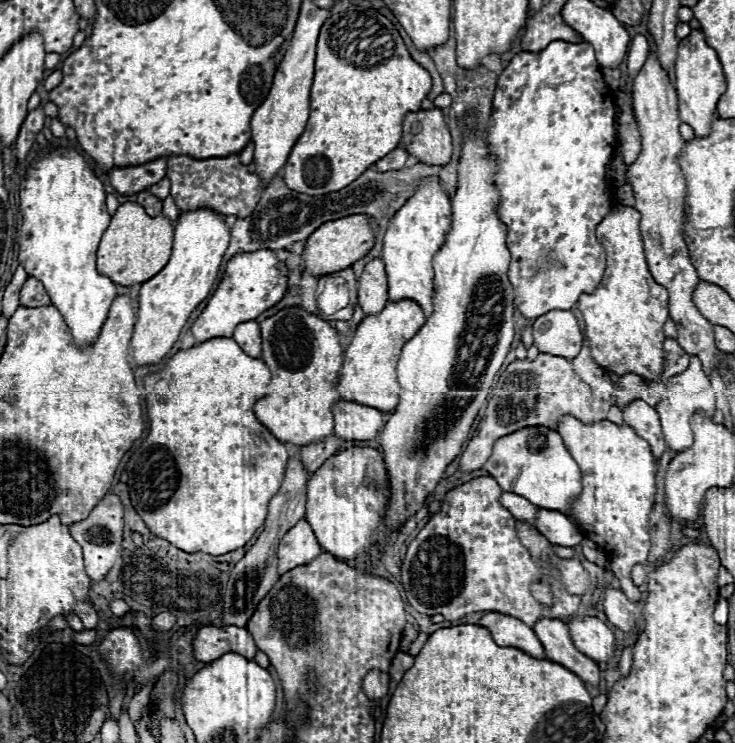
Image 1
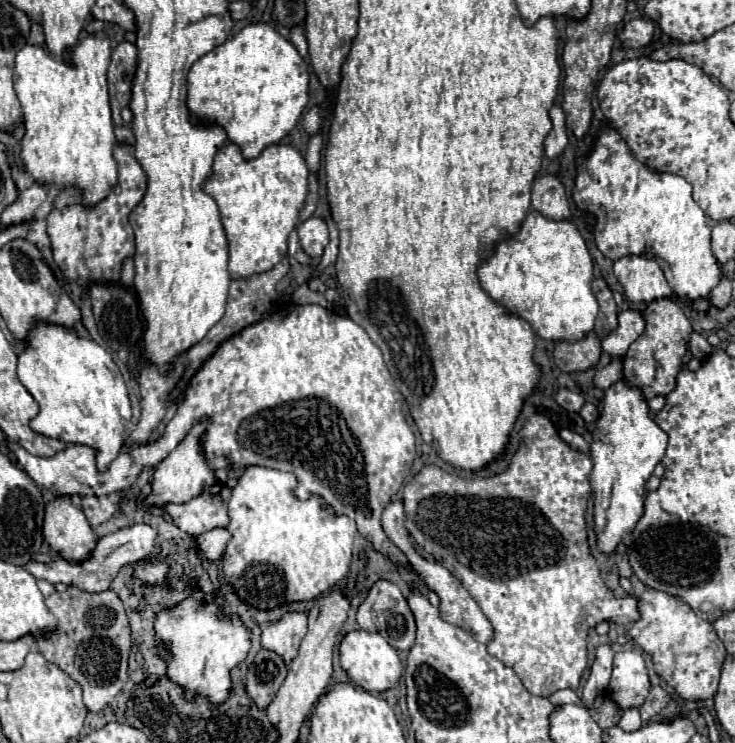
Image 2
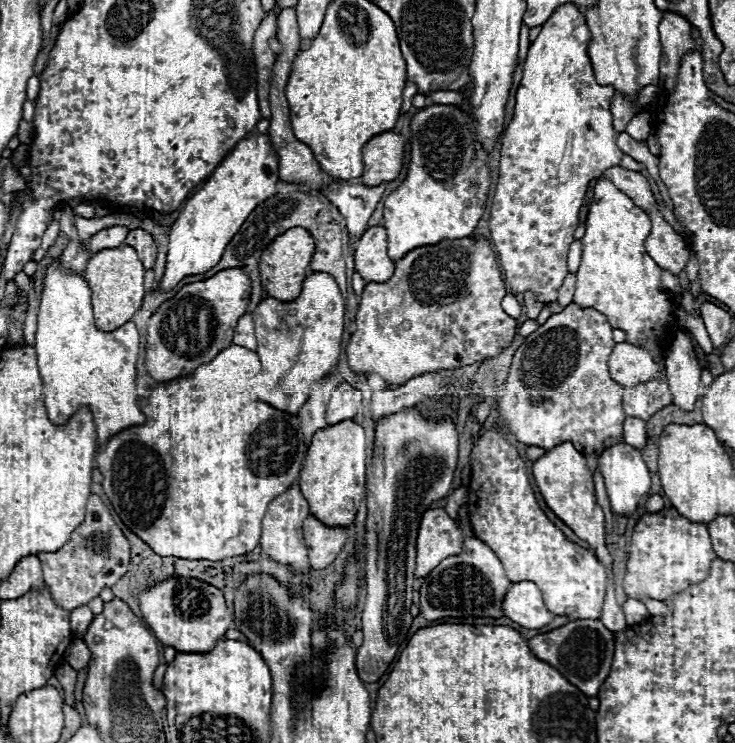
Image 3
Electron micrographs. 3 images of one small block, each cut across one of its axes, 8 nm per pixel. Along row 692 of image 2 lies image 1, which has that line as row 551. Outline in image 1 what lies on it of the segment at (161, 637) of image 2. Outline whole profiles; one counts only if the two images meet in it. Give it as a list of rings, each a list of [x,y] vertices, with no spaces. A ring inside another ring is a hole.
[[[210,338],[206,342],[200,342],[188,350],[180,350],[178,354],[172,356],[172,360],[166,364],[164,370],[158,374],[150,374],[144,378],[144,388],[146,388],[146,408],[148,408],[148,418],[150,418],[150,432],[148,438],[140,444],[140,448],[132,454],[126,472],[128,472],[128,486],[130,486],[130,500],[140,518],[146,522],[152,534],[168,540],[176,548],[192,554],[192,552],[206,552],[212,556],[222,556],[232,550],[242,548],[254,534],[256,530],[264,524],[266,514],[268,514],[268,504],[272,496],[278,492],[282,486],[282,476],[286,470],[288,462],[288,452],[282,442],[278,442],[254,416],[254,404],[266,394],[270,386],[270,370],[266,364],[258,358],[252,358],[242,352],[242,348],[232,340],[232,338]],[[158,382],[164,382],[166,388],[156,388]]]

